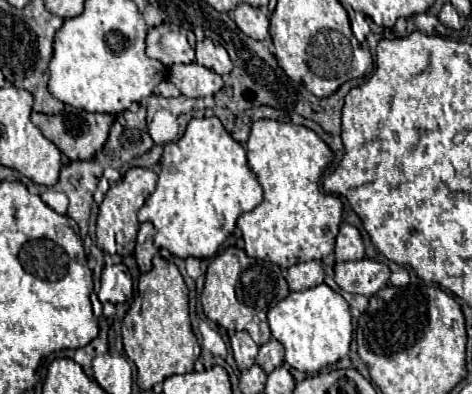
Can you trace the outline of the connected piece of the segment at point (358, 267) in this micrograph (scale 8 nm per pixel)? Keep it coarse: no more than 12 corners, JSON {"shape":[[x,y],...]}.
{"shape":[[372,258],[336,264],[342,290],[362,296],[388,284],[388,266]]}

